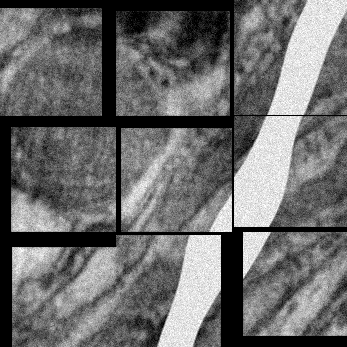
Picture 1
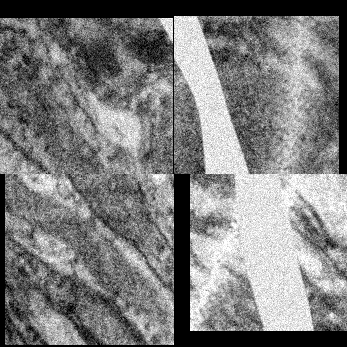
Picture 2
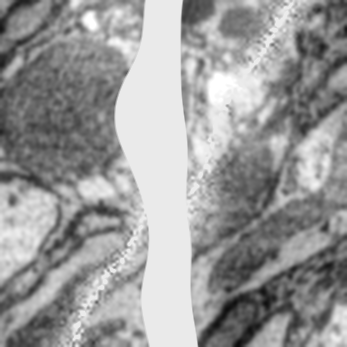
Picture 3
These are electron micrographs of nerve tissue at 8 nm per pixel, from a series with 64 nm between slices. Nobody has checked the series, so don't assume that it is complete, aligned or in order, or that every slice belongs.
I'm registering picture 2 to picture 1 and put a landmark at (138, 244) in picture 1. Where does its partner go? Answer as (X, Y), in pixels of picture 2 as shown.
(155, 261)

